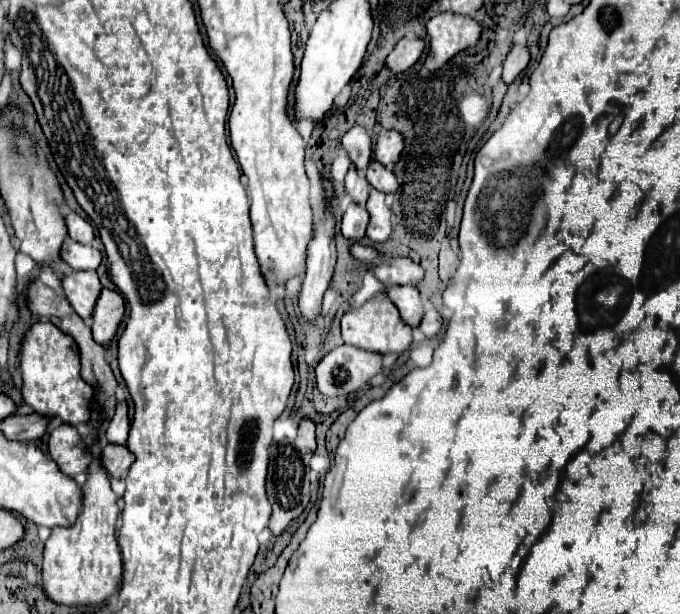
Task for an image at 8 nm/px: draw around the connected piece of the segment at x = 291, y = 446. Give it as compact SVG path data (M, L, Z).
M307 418L299 424L295 440L283 440L271 448L271 462L267 474L267 496L273 506L269 528L273 534L281 534L293 518L297 518L309 504L309 460L315 452L315 424Z

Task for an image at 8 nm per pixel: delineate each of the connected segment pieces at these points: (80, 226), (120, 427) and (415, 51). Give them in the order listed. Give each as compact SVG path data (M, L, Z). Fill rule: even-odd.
M69 212L69 214L65 216L65 226L67 226L69 238L73 238L75 242L91 244L95 238L94 226L79 216L79 214L75 214L75 212Z
M119 402L115 416L109 420L107 430L105 430L105 438L111 444L119 444L125 446L127 442L127 434L129 434L129 418L127 418L127 404Z
M419 38L399 40L397 46L391 50L391 54L385 58L385 68L389 68L393 74L411 68L419 60L423 48L425 48L425 42Z

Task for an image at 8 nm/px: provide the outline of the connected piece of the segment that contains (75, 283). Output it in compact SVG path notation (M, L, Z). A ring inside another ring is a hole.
M95 270L69 272L63 276L61 284L63 284L63 292L65 292L69 304L73 306L73 310L83 320L89 320L93 306L95 306L95 300L103 288L99 278L97 278L97 272Z

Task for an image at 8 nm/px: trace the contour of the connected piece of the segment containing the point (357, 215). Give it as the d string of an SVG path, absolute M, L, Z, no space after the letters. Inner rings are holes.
M351 204L347 212L343 214L341 222L341 234L351 242L361 242L365 238L365 228L369 224L369 214L365 208Z

